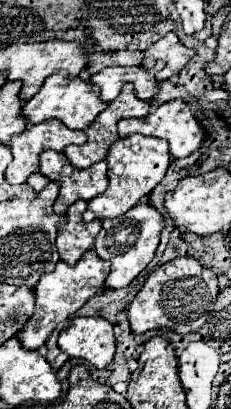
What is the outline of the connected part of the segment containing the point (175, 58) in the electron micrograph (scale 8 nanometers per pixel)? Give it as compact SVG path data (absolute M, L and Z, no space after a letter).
M166 33L160 41L156 41L154 45L150 45L150 47L146 49L142 67L152 69L154 63L162 59L162 61L166 63L166 67L156 73L156 81L166 81L166 79L170 79L172 75L180 73L180 71L190 63L192 57L194 57L194 51L186 49L186 47L180 43L180 39L176 37L176 33Z

